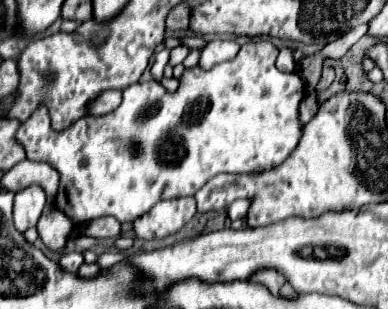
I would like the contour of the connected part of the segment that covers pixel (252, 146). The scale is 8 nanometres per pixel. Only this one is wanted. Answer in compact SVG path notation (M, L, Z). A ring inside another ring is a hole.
M250 41L240 47L232 61L216 65L212 71L188 69L180 77L178 91L170 93L156 81L134 83L124 89L118 109L108 115L88 115L68 131L52 131L50 117L40 105L32 117L16 131L16 141L24 147L30 161L52 165L60 173L56 207L74 223L84 225L98 217L114 215L120 223L134 221L150 211L158 201L180 195L194 195L210 177L218 173L250 173L274 169L286 161L302 137L298 105L304 99L304 83L298 73L282 73L274 61L278 49L270 41Z

